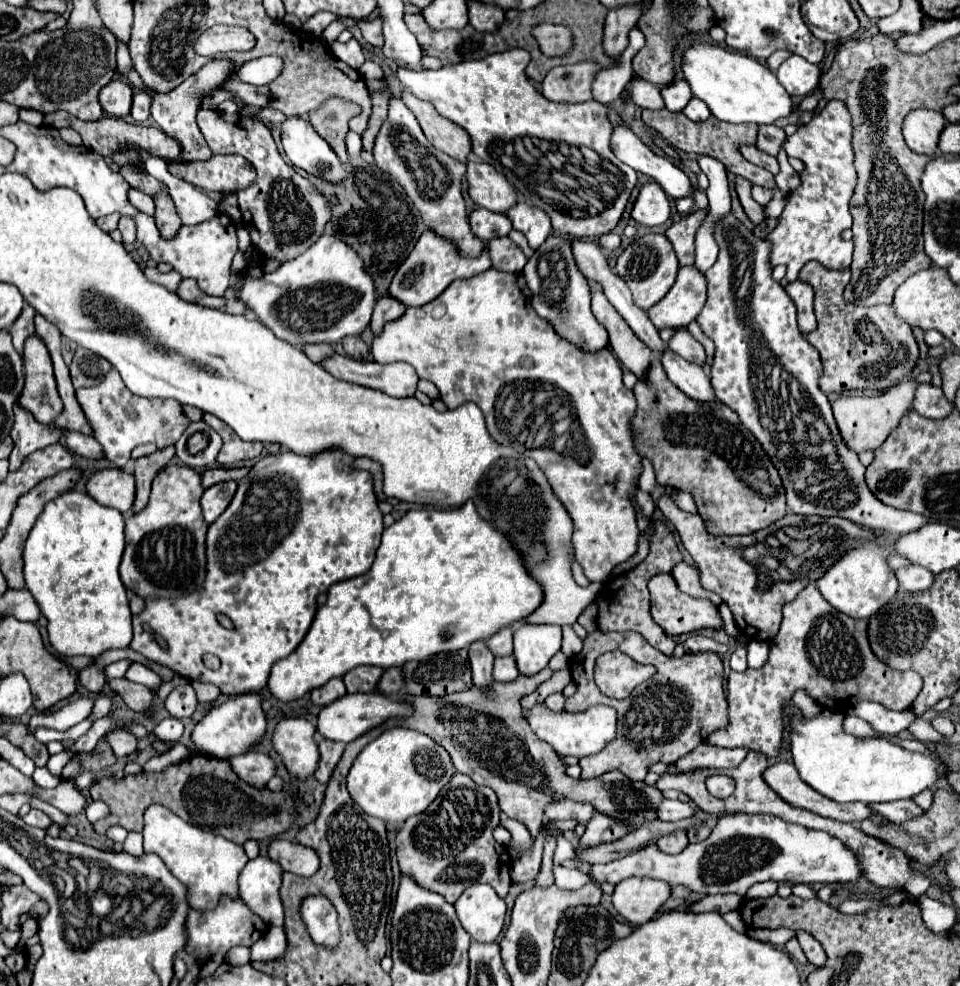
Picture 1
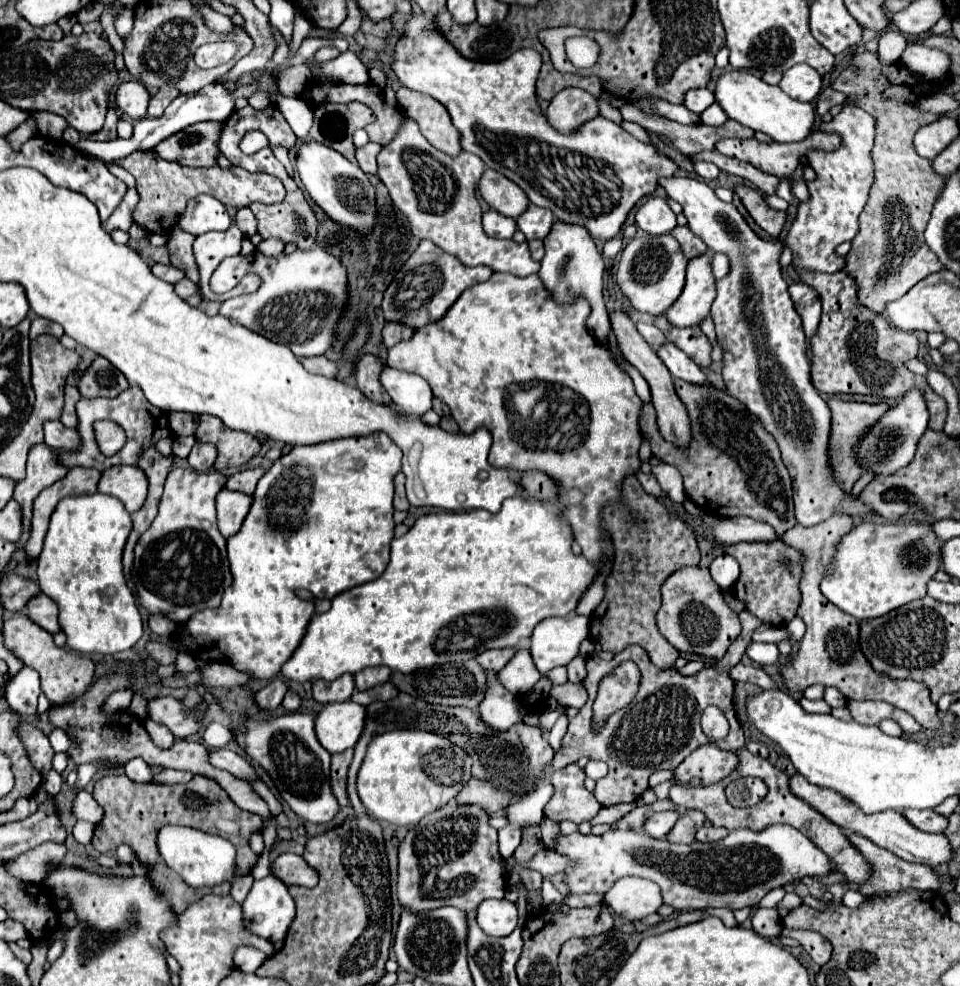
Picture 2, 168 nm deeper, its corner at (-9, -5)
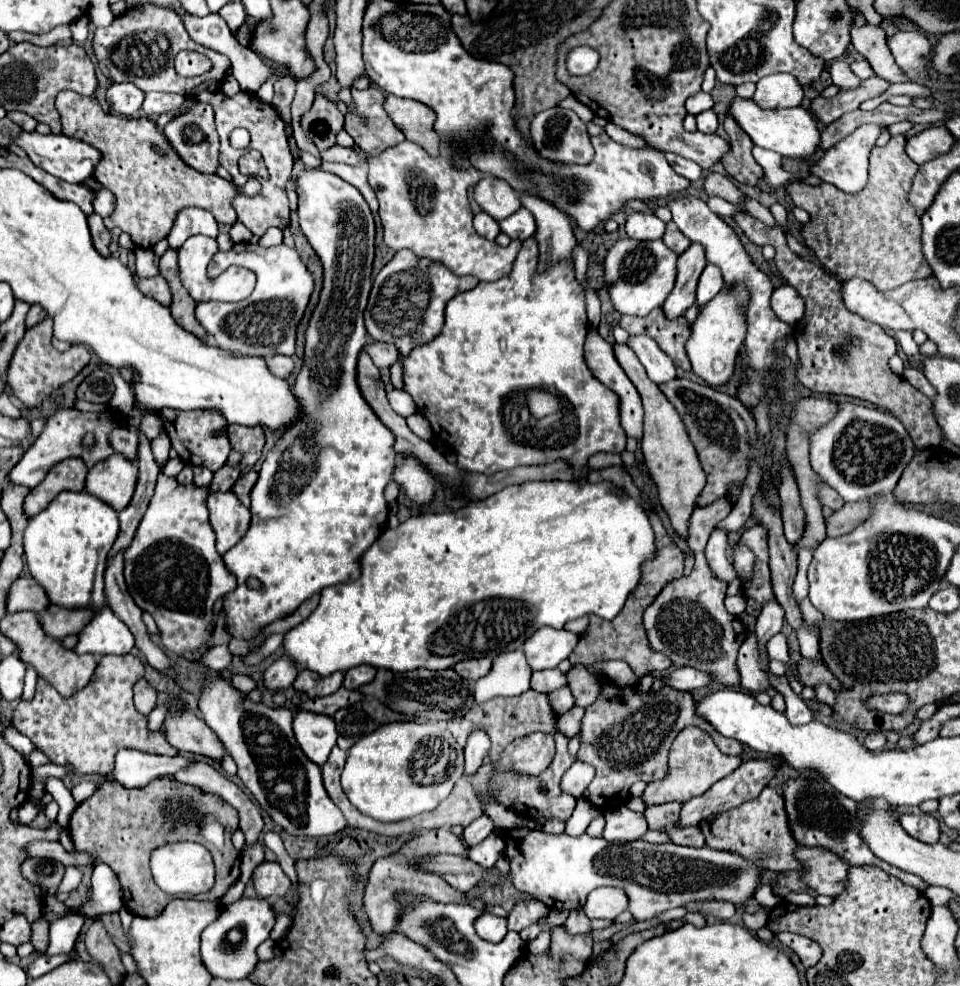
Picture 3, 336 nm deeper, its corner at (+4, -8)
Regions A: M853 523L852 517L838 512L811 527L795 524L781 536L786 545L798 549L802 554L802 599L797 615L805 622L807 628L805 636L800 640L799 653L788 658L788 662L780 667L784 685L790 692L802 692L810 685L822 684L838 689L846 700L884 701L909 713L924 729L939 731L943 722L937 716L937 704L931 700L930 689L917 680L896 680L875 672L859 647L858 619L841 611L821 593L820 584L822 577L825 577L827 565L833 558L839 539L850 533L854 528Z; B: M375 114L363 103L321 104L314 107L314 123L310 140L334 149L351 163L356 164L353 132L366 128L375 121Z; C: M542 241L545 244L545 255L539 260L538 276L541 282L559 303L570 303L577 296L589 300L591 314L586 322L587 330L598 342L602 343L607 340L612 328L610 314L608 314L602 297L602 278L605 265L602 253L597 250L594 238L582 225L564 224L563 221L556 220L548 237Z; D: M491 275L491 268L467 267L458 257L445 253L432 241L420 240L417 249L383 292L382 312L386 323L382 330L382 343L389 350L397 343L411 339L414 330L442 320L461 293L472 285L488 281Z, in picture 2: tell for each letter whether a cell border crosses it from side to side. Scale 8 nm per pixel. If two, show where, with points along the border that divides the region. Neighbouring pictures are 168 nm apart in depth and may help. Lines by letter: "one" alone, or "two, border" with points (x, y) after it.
A: one
B: one
C: one
D: two, border (386, 322), (401, 322), (413, 330)

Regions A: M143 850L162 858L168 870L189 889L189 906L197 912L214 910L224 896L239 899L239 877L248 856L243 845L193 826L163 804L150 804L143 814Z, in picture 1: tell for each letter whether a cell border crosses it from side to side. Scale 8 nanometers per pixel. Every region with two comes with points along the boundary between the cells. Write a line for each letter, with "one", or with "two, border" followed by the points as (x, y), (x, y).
A: one

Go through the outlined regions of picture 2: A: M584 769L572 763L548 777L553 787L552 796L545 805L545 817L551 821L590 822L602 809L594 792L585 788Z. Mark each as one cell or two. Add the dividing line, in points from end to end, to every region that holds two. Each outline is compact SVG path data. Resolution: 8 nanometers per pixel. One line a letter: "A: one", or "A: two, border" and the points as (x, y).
A: one

